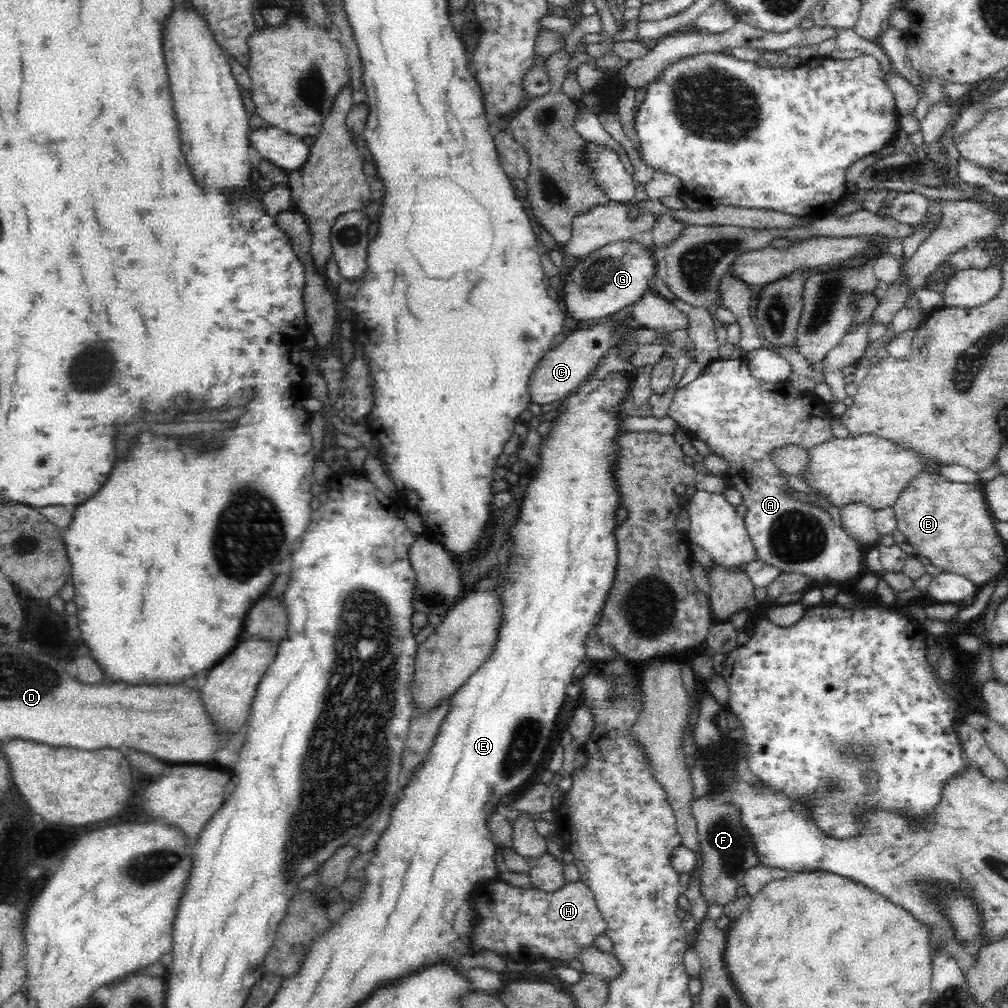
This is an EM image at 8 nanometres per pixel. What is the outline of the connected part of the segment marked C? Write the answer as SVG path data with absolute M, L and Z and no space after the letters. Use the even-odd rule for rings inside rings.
M598 322L589 329L574 330L574 334L566 337L559 345L554 345L548 354L541 358L541 361L533 368L529 378L528 390L531 402L534 404L550 404L564 398L576 390L599 365L599 362L607 354L611 346L617 341L618 330L626 326L624 322Z

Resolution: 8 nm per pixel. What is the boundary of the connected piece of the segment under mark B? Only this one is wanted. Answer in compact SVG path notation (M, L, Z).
M920 473L908 482L893 507L897 529L907 538L908 549L915 556L930 558L931 564L947 573L965 576L981 587L1005 568L1006 550L996 533L995 519L985 501L981 481L954 483L936 474Z

